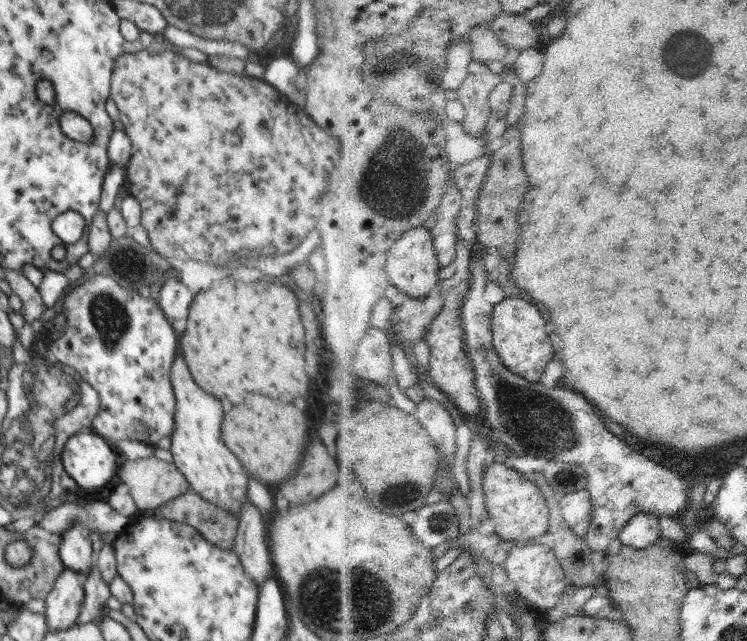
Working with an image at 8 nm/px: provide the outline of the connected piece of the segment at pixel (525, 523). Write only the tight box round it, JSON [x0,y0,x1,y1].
[484,462,552,544]

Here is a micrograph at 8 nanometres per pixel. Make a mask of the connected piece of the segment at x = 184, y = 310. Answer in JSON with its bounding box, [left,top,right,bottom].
[158,279,192,323]

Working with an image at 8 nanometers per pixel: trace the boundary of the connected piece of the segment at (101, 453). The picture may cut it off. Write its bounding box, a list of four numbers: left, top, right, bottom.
[61,430,118,491]

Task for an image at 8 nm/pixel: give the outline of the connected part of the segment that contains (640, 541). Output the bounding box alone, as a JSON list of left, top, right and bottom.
[620,514,662,549]

